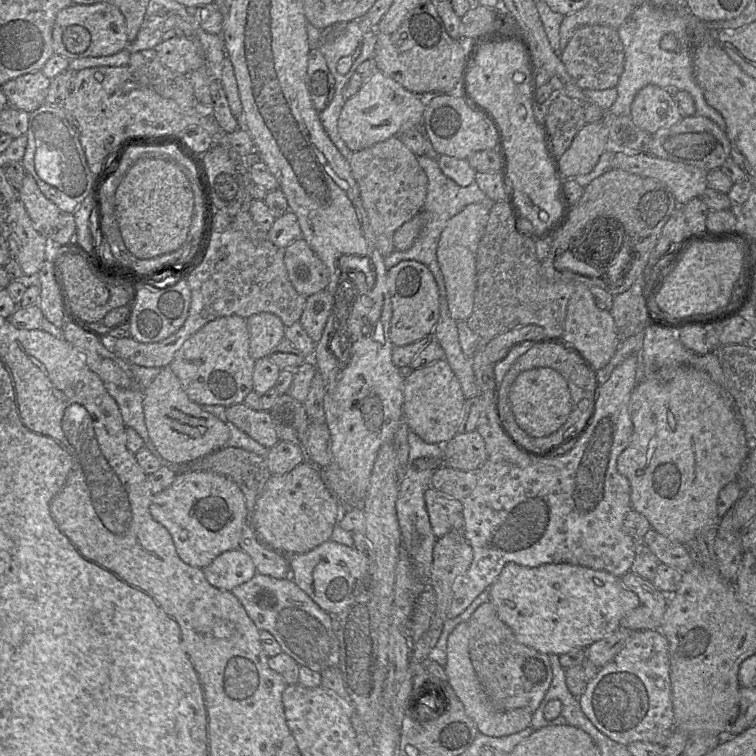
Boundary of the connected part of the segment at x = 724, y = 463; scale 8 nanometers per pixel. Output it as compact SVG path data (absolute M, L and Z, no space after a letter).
M680 368L675 372L672 379L641 380L633 389L629 401L633 434L628 447L617 459L617 469L629 480L632 509L643 514L652 529L670 540L687 544L696 538L699 530L719 525L719 493L741 476L752 441L744 430L734 407L734 399L727 389L722 389L701 370Z

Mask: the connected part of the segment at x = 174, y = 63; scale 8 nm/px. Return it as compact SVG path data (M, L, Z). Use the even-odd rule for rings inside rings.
M176 36L155 47L161 63L173 72L189 74L206 66L203 51L196 40Z

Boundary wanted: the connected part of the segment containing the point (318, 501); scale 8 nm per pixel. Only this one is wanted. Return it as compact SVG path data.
M303 461L285 474L270 474L249 516L249 523L264 545L290 556L308 552L330 540L341 514L342 505L324 483L321 469Z

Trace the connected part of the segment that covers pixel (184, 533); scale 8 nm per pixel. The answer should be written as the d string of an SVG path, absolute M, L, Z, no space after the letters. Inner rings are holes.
M204 470L176 473L169 487L153 495L150 515L167 529L180 559L200 569L223 552L237 549L244 526L248 523L245 498L238 485L223 475Z

